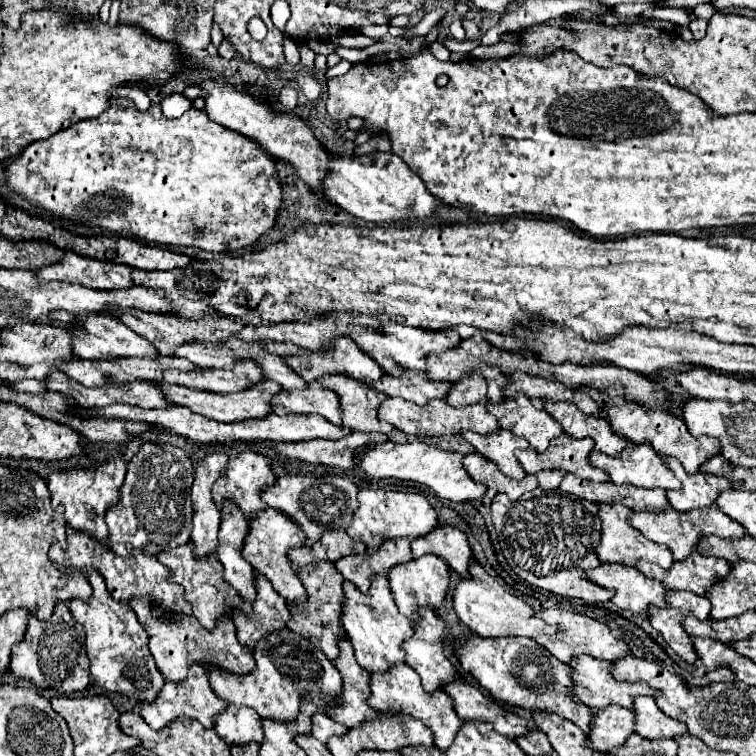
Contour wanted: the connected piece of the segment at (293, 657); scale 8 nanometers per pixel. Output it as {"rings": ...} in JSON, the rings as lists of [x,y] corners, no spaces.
{"rings":[[[288,628],[270,632],[270,636],[260,640],[254,646],[254,660],[256,668],[248,674],[232,674],[218,666],[208,666],[210,686],[218,694],[218,698],[226,700],[228,704],[254,708],[260,716],[280,722],[294,720],[298,716],[302,692],[308,692],[320,708],[332,702],[340,702],[342,678],[336,666],[308,638],[298,636]]]}

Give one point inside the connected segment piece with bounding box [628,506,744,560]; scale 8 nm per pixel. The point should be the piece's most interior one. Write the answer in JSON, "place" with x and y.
{"place":[679,531]}

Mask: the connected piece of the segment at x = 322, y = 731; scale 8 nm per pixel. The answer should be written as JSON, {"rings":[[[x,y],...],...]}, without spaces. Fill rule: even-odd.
{"rings":[[[314,712],[312,714],[312,736],[318,738],[320,742],[326,742],[326,738],[330,738],[334,734],[344,734],[346,730],[348,730],[346,726],[334,722],[324,712]]]}

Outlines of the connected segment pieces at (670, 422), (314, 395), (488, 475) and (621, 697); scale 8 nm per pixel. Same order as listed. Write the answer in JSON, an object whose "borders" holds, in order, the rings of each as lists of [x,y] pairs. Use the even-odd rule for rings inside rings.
{"borders":[[[[610,398],[606,402],[606,412],[608,412],[608,422],[614,430],[614,434],[618,434],[620,438],[624,440],[630,440],[634,444],[642,444],[642,442],[648,442],[660,456],[674,456],[684,468],[686,472],[694,474],[698,472],[698,466],[720,452],[718,448],[718,440],[714,438],[708,438],[708,436],[700,436],[700,438],[694,438],[688,430],[686,430],[686,424],[664,412],[664,410],[652,410],[652,408],[646,408],[644,404],[638,404],[638,402],[628,402],[624,398]]],[[[308,382],[304,390],[280,390],[270,400],[272,412],[282,414],[320,414],[328,422],[342,426],[342,414],[338,406],[338,396],[326,390],[320,382]]],[[[472,452],[464,458],[464,468],[466,472],[472,476],[472,480],[478,480],[478,482],[484,482],[492,492],[504,492],[508,494],[510,500],[516,500],[520,494],[528,492],[528,490],[534,490],[534,488],[556,488],[558,482],[562,480],[562,472],[560,474],[554,474],[554,472],[540,472],[540,474],[534,474],[534,476],[526,476],[524,480],[512,480],[508,476],[504,476],[496,466],[494,462],[486,460],[482,454],[478,452]],[[558,476],[558,482],[554,480]]],[[[586,654],[574,656],[568,666],[572,668],[570,680],[574,684],[574,696],[590,706],[592,710],[600,710],[602,706],[618,704],[630,708],[632,696],[628,694],[628,682],[618,682],[610,678],[610,662],[594,660]]]]}

